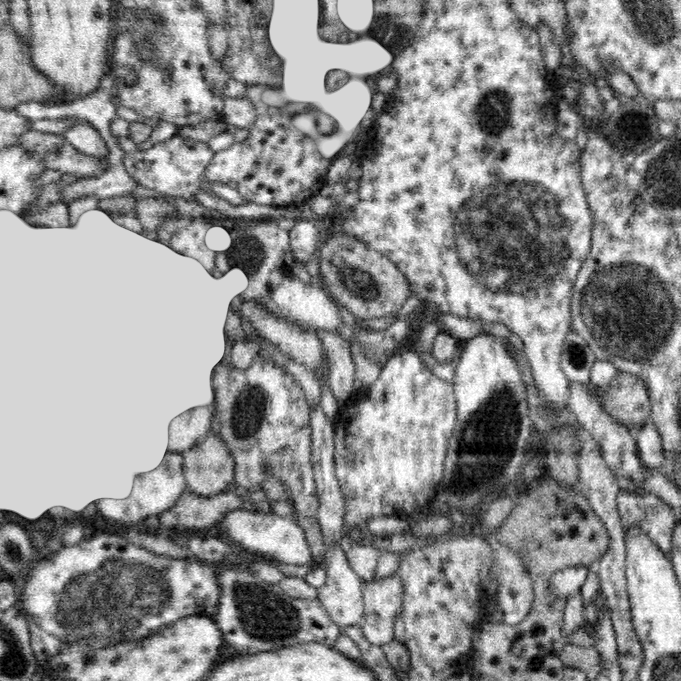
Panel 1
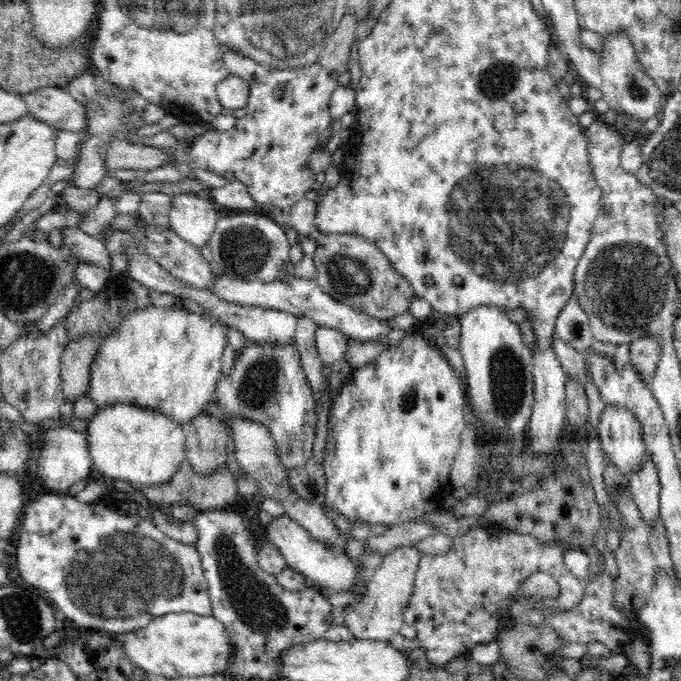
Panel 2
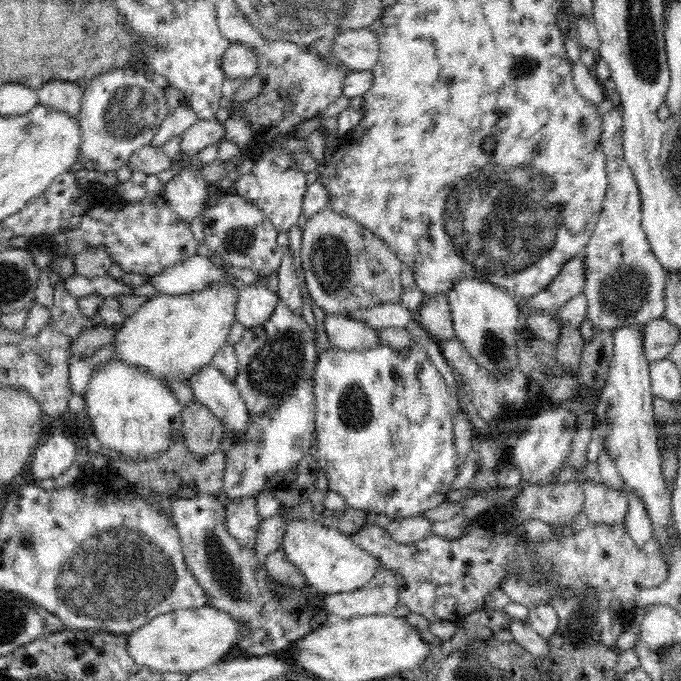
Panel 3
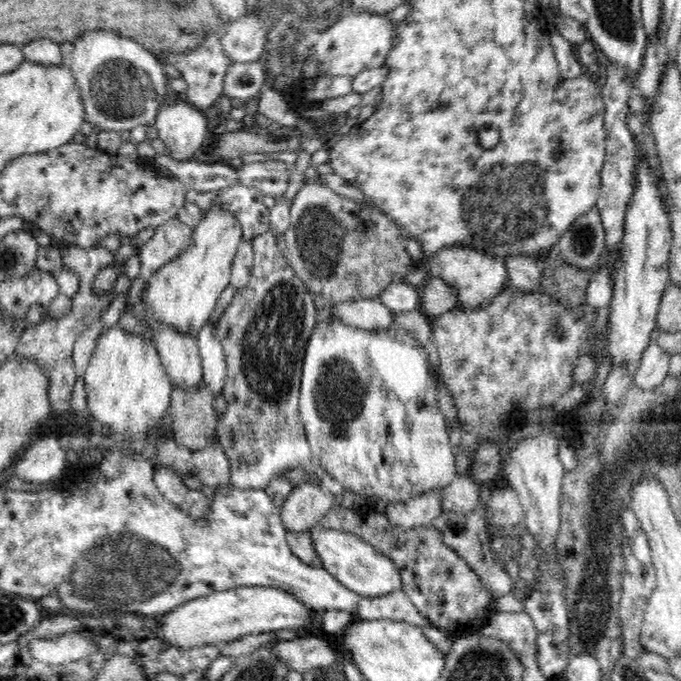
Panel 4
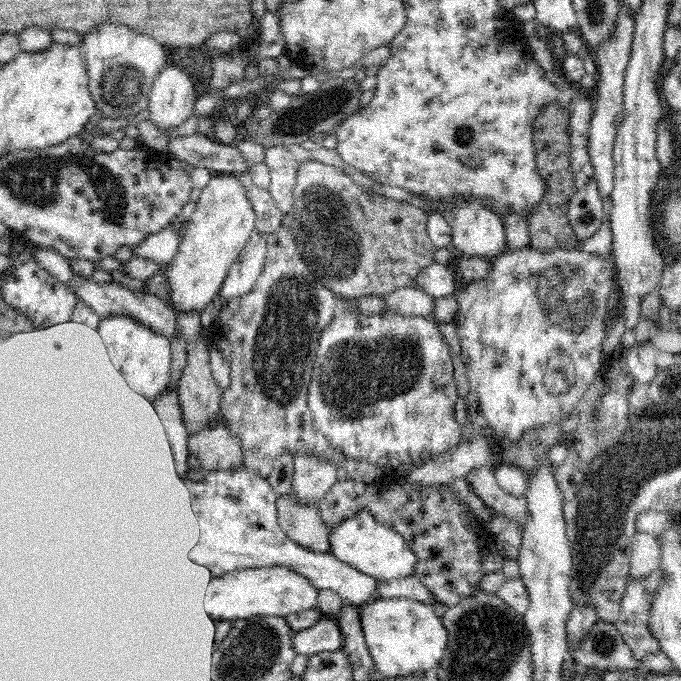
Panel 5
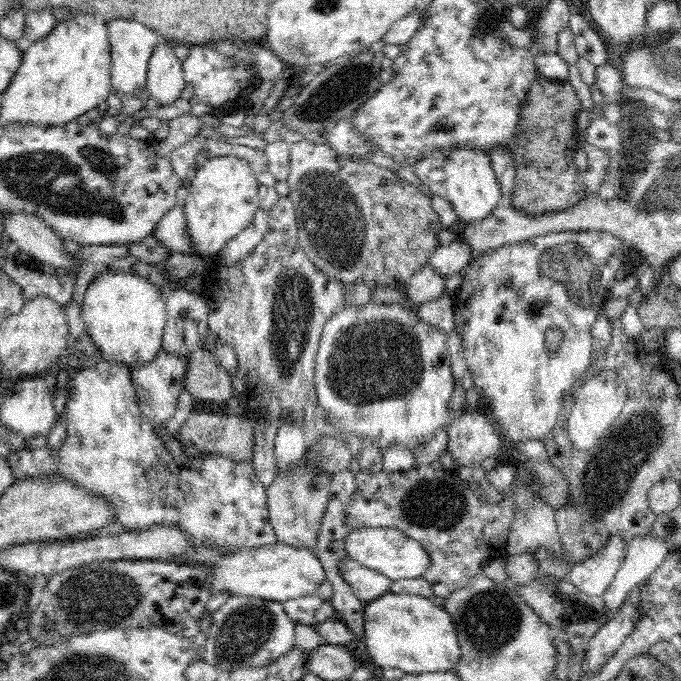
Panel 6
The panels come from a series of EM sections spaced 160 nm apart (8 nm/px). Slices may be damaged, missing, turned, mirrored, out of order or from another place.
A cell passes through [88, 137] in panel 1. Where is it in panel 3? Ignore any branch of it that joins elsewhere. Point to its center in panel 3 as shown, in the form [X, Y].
[65, 97]

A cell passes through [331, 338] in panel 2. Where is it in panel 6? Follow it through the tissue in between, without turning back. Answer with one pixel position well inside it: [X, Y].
[427, 285]

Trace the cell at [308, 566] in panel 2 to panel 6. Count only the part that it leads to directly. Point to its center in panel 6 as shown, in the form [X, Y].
[389, 550]

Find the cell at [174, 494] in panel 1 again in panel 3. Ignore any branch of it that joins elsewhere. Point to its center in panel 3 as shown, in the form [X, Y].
[133, 412]

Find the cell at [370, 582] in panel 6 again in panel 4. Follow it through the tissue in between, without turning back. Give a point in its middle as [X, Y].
[115, 546]

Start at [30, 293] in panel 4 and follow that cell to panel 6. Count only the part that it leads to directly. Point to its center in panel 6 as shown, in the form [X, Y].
[37, 280]

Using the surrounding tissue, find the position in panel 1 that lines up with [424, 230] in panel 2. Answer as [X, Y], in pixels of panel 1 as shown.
[427, 230]

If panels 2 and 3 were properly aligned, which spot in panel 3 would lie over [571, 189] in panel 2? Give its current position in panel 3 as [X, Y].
[575, 198]

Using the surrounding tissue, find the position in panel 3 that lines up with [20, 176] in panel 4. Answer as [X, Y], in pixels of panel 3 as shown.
[16, 196]

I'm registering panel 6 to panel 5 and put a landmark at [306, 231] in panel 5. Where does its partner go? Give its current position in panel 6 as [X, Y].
[307, 224]

